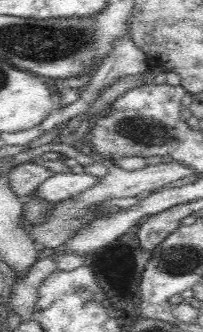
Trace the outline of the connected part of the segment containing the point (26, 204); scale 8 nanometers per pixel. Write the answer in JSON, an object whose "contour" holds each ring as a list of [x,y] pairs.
{"contour":[[[37,190],[32,192],[22,201],[22,212],[20,212],[21,226],[23,227],[25,234],[29,236],[29,239],[33,240],[33,246],[35,246],[35,248],[41,249],[41,251],[43,251],[43,247],[40,247],[39,244],[36,243],[32,237],[30,237],[30,232],[32,232],[36,226],[42,226],[42,224],[46,224],[46,222],[48,222],[48,219],[53,215],[53,210],[58,203],[59,202],[48,202],[47,200],[40,198],[37,195]]]}

